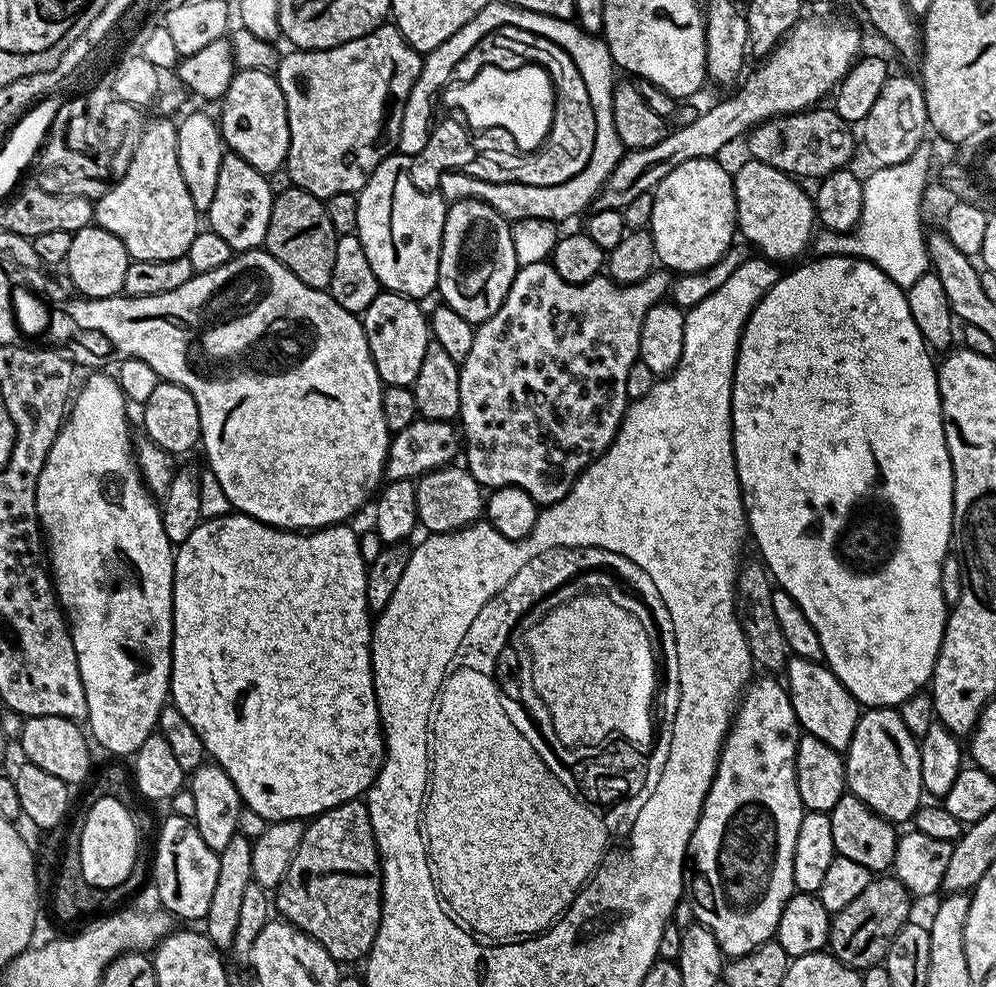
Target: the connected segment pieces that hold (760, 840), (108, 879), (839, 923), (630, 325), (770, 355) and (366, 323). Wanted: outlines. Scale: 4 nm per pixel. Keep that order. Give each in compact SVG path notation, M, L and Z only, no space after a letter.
M764 674L764 676L759 680L759 678L753 679L751 683L749 683L748 687L744 690L744 695L740 697L738 701L738 707L736 710L736 715L732 718L732 727L728 729L728 735L724 738L724 748L720 751L720 761L718 762L718 766L716 767L716 773L714 774L714 782L710 786L710 790L706 794L706 798L704 799L704 805L702 806L702 810L700 811L700 817L698 818L698 826L694 826L694 834L690 838L690 842L688 843L688 858L687 863L690 865L690 896L692 892L692 912L694 915L695 923L701 924L702 926L706 926L710 930L710 934L714 934L714 938L718 938L718 946L725 954L725 957L735 958L738 956L745 956L746 954L750 954L750 950L754 950L758 946L762 946L768 940L773 939L776 935L776 927L778 926L778 918L782 918L782 910L786 906L786 902L788 899L796 892L796 883L794 882L794 846L798 842L798 826L802 826L802 818L804 817L804 813L806 811L804 807L804 803L802 802L802 798L798 794L798 778L796 777L796 741L800 739L802 735L802 729L800 727L800 723L796 720L796 715L794 714L794 706L790 702L790 698L788 697L788 689L785 687L783 683L780 684L779 679L773 678L771 675Z
M98 796L91 802L93 804L84 816L84 825L78 828L82 878L86 878L91 888L122 886L138 866L136 855L140 852L140 836L136 833L133 809L112 797Z
M891 874L881 875L870 882L849 906L835 913L832 919L829 949L836 959L848 968L863 970L875 968L888 953L890 942L904 924L909 923L908 911L914 903L913 897L906 890L901 880Z
M551 263L526 264L516 269L516 277L498 310L482 323L475 325L474 342L470 346L470 354L460 364L460 415L462 425L462 448L468 451L466 467L468 473L485 489L518 486L534 498L538 506L557 504L572 488L585 468L589 468L593 460L597 460L607 448L612 445L616 431L624 420L624 412L629 406L630 399L626 392L626 376L630 366L638 359L638 333L642 326L642 318L646 318L646 310L650 306L661 303L669 295L673 277L664 270L654 270L646 278L633 284L619 284L607 274L590 278L590 282L571 284L561 278L552 269Z
M855 256L812 258L809 264L804 264L801 268L794 269L793 272L785 271L776 285L760 299L760 305L750 314L750 318L742 330L736 369L732 379L732 449L736 459L740 490L744 494L744 511L748 514L751 539L756 539L756 544L760 547L761 554L764 555L762 563L768 569L773 581L779 585L783 592L790 594L790 598L794 598L794 602L798 602L798 606L806 614L806 618L810 618L814 630L818 630L818 638L822 642L822 650L824 651L823 663L827 664L828 669L840 679L842 686L846 686L846 690L850 690L850 694L862 706L871 705L873 702L899 702L910 698L915 692L921 691L932 679L932 671L936 665L946 623L946 605L940 589L940 567L944 557L949 555L948 543L951 545L954 540L952 534L954 478L952 477L950 454L944 437L944 417L940 414L940 391L936 381L937 365L934 360L932 364L933 353L928 344L925 343L924 336L918 326L915 325L905 293L905 289L894 283L881 268L874 266L869 260L862 260Z
M381 290L362 314L362 323L374 366L385 385L411 386L418 378L422 358L426 358L426 346L430 339L430 320L419 308L417 301L400 292Z

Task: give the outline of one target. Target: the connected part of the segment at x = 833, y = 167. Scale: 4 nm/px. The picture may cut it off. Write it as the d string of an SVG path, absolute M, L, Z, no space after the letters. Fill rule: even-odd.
M816 106L802 112L789 112L786 116L774 116L764 120L747 133L747 155L753 160L766 162L793 178L816 176L823 178L831 172L839 172L852 160L856 144L852 141L853 129L839 116L835 107Z

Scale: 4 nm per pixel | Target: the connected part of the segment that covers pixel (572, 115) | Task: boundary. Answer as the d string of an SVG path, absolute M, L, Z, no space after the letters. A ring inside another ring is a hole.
M500 22L500 28L492 30L494 36L506 36L506 74L512 73L512 70L518 66L518 60L536 60L538 64L546 64L552 72L552 76L558 80L560 84L560 92L556 96L556 102L560 104L558 110L558 118L554 124L554 142L546 142L546 152L544 152L544 160L536 160L532 164L518 164L512 172L510 166L514 164L512 160L506 160L506 154L501 152L498 158L480 158L476 160L470 170L484 174L484 176L460 176L472 182L480 182L486 186L518 186L518 188L538 188L538 190L548 190L548 188L562 188L568 182L574 182L584 160L588 160L590 156L590 148L594 142L594 132L598 132L598 124L594 124L594 98L590 94L588 88L588 80L582 74L580 66L576 64L574 54L560 44L558 40L554 40L552 36L540 32L540 30L532 30L528 26L520 26L514 22ZM512 180L528 180L526 184L522 182L512 182Z

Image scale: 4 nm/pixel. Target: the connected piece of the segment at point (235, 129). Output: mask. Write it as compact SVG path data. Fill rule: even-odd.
M241 67L232 77L220 106L219 132L223 137L223 143L235 155L250 162L254 170L265 174L285 167L290 146L290 122L286 98L271 71L263 72L260 68Z

